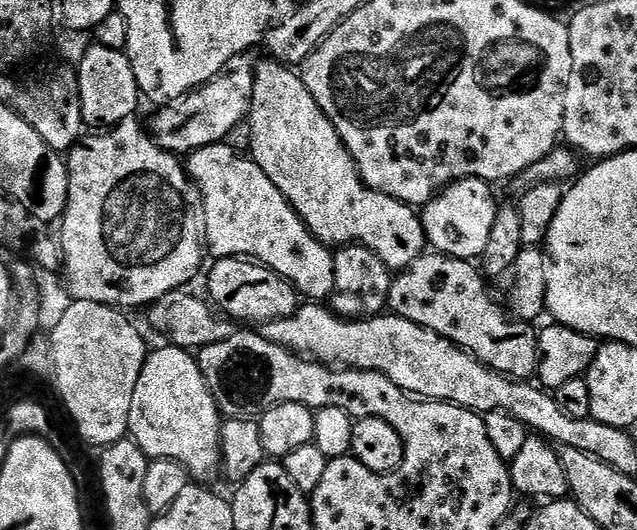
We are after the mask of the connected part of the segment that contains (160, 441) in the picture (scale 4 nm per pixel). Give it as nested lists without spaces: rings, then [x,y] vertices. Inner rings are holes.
[[[164,346],[168,348],[160,348],[149,351],[148,356],[144,360],[144,369],[142,374],[138,378],[138,386],[134,386],[134,398],[132,399],[132,405],[130,406],[130,418],[128,419],[128,430],[131,439],[135,440],[139,448],[148,455],[149,460],[173,460],[178,462],[188,471],[189,477],[196,482],[212,482],[217,475],[218,477],[222,472],[222,445],[220,443],[220,434],[222,427],[222,413],[220,407],[216,404],[216,398],[212,393],[210,386],[202,370],[200,369],[200,361],[189,349],[178,348],[175,346]]]

